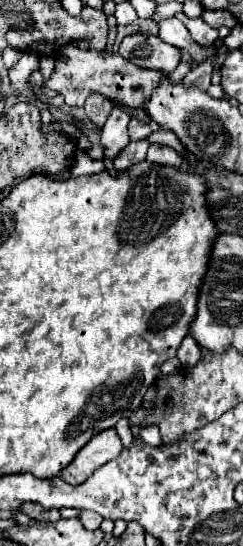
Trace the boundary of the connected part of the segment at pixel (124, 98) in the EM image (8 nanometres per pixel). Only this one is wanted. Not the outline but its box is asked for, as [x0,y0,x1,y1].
[29,45,163,109]

